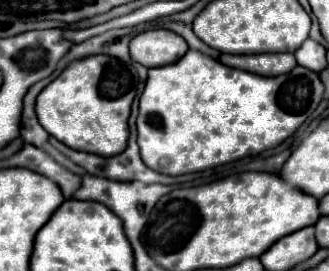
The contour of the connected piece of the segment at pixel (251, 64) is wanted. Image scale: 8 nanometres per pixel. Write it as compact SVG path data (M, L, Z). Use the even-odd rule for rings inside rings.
M222 54L220 62L232 68L240 68L258 76L280 76L284 72L292 72L296 68L294 54L264 54L264 56L232 56Z

